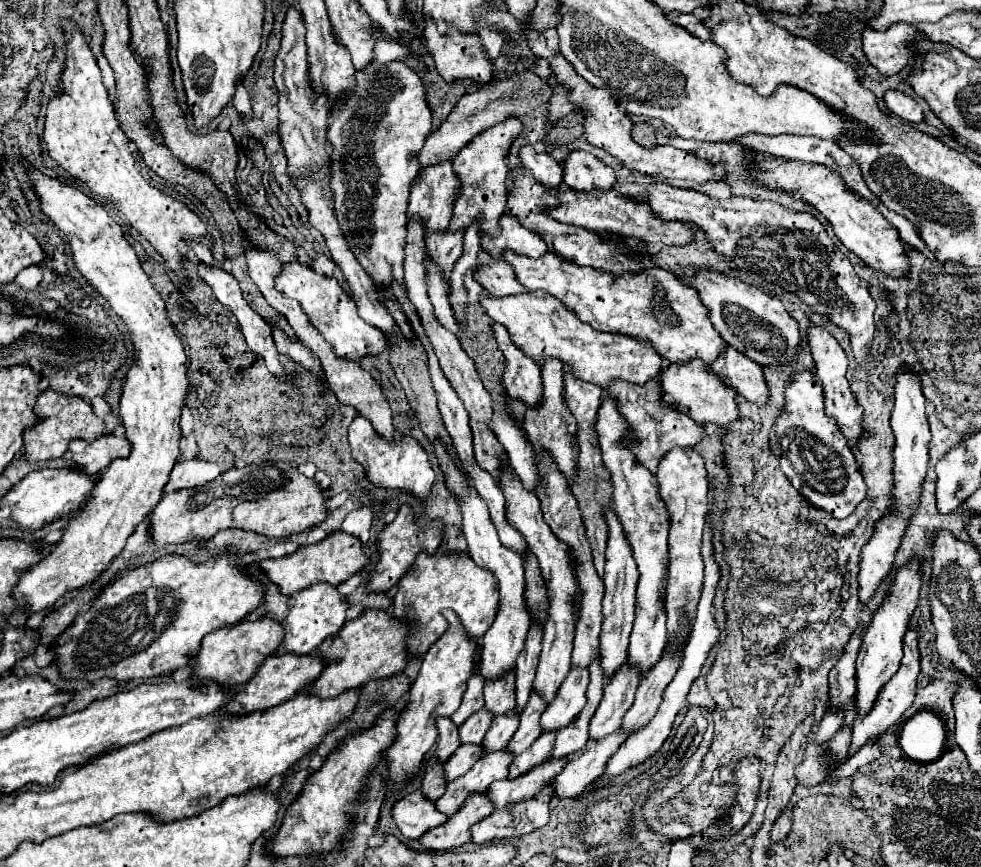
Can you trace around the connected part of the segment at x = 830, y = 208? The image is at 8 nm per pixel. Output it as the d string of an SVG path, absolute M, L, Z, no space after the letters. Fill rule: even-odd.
M751 154L751 158L753 160L749 162L749 170L755 172L753 176L763 188L791 192L795 194L795 198L821 212L831 222L835 236L845 244L845 248L857 254L867 266L877 268L893 278L907 274L909 258L905 256L903 242L895 228L891 228L891 224L867 200L863 200L857 192L847 188L843 178L835 170L829 170L821 164L779 160L763 154Z

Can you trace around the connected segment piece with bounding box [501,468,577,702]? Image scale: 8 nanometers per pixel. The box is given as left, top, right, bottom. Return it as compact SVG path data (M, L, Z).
M507 468L507 472L503 472L501 476L503 480L503 494L507 500L507 516L513 522L515 530L519 530L519 534L527 540L529 550L535 554L543 580L547 584L547 594L549 594L549 616L547 622L543 626L545 636L543 636L543 650L539 656L539 666L537 666L537 678L533 688L545 698L545 702L551 700L551 696L555 696L555 692L559 690L561 682L565 680L567 672L571 670L571 650L573 650L573 636L575 636L575 594L577 594L577 582L575 582L575 572L571 566L571 558L567 554L567 544L561 542L551 528L545 524L543 514L541 514L541 506L539 500L533 492L527 492L521 482L519 476L515 474L513 468Z

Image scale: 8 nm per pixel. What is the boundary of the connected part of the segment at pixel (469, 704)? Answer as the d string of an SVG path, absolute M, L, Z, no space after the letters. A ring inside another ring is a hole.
M477 660L475 672L471 674L471 680L467 682L467 690L463 694L463 702L451 716L451 720L457 726L461 726L467 720L467 716L471 716L479 708L483 708L483 684L485 684L485 680L483 680L483 676L479 676L479 660Z

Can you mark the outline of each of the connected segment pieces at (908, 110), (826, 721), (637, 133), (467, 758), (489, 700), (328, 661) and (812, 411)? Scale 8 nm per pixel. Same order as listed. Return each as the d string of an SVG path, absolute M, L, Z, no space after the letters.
M889 90L885 92L883 96L885 100L885 106L899 118L907 120L907 122L913 122L913 124L919 124L923 120L923 112L921 112L921 106L907 94L903 92L897 92L897 90Z
M827 708L827 712L821 718L819 730L815 734L815 742L821 746L825 740L829 740L841 728L841 724L843 724L843 712L835 712L835 710Z
M635 124L631 130L633 140L643 146L643 148L653 148L655 146L655 128L651 124Z
M461 744L453 756L443 764L445 768L445 778L451 782L459 776L463 776L481 756L483 756L485 748L481 744Z
M507 672L503 680L491 680L485 684L485 708L495 716L515 708L515 674Z
M367 610L353 622L347 622L335 636L323 640L317 648L317 656L325 662L323 672L311 682L309 692L319 698L335 698L345 690L361 688L369 680L389 678L401 674L409 662L405 638L409 634L409 626L395 620L389 612L383 610Z
M803 370L801 374L795 374L793 380L785 388L785 406L781 410L781 416L777 416L775 426L769 432L769 446L771 452L777 456L781 470L787 474L791 484L817 508L823 508L835 518L847 518L857 504L865 498L865 480L861 476L859 464L847 444L847 438L843 432L839 432L839 426L835 420L831 420L823 410L823 390L819 380L813 376L813 372Z

